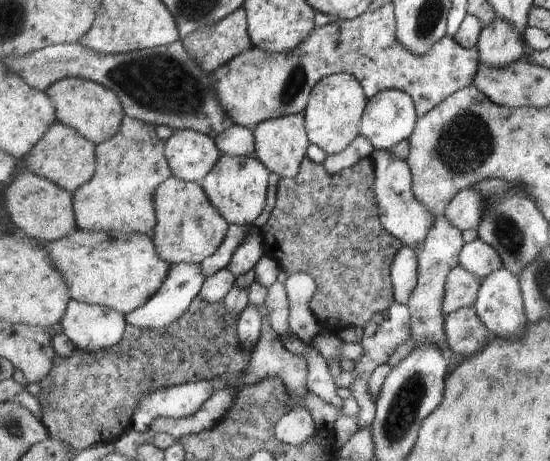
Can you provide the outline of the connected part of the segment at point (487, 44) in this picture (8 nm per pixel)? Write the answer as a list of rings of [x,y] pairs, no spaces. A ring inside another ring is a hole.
[[[496,17],[494,22],[482,29],[481,37],[476,47],[480,54],[479,60],[493,67],[513,65],[520,60],[524,60],[527,54],[527,46],[519,30],[512,23],[500,17]]]

